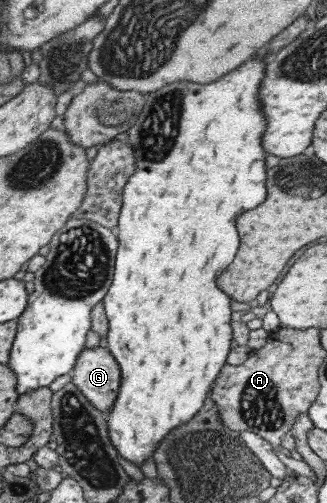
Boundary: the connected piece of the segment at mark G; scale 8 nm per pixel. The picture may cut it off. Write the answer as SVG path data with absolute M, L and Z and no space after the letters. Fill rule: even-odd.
M98 346L84 349L77 358L72 383L99 411L107 414L119 394L121 377L116 359L109 350Z

